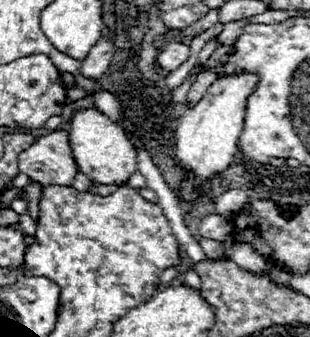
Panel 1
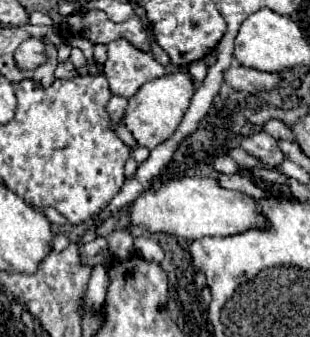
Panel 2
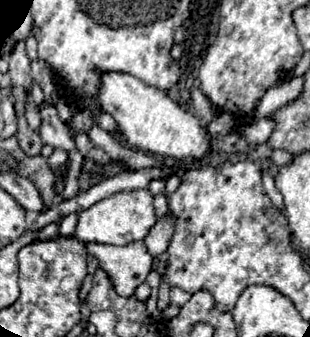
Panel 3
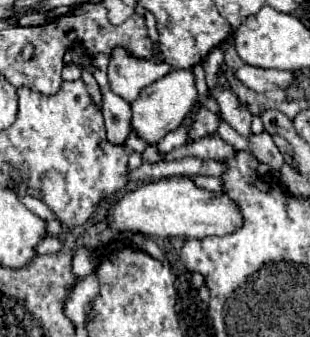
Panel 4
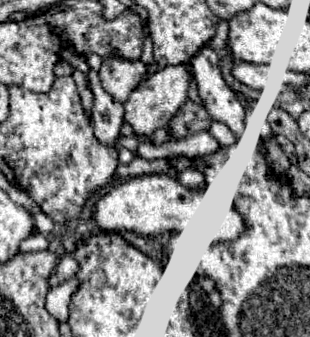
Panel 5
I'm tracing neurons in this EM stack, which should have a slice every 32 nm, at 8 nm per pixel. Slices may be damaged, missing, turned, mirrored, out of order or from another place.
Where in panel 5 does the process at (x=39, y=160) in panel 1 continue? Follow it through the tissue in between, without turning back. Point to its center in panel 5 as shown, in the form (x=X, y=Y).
(x=120, y=77)

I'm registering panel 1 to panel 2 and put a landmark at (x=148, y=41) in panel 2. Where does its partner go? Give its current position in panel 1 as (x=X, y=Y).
(x=32, y=133)

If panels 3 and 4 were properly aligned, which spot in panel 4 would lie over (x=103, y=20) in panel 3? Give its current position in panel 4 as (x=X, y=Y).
(x=278, y=267)

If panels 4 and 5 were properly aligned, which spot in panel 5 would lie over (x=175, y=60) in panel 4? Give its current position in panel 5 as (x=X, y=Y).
(x=166, y=57)

